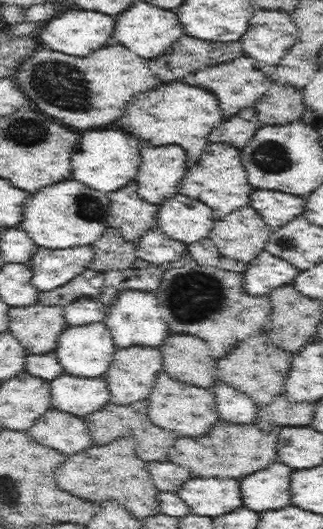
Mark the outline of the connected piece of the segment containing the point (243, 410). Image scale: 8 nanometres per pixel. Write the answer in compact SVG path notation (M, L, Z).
M220 384L216 388L216 400L218 400L218 412L222 420L234 422L234 424L254 424L258 418L258 406L247 394L242 394L230 386Z

